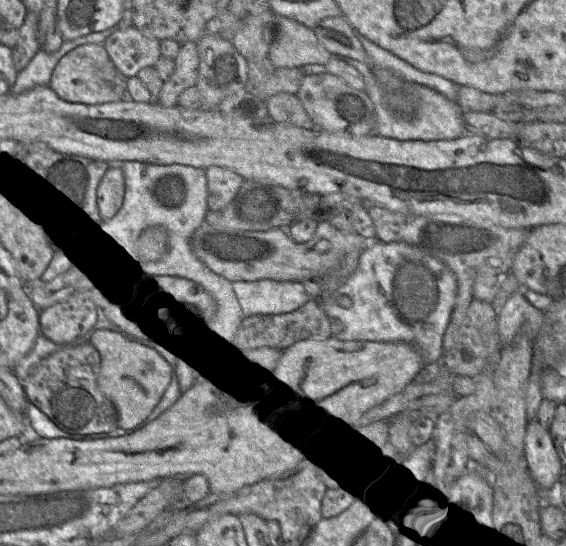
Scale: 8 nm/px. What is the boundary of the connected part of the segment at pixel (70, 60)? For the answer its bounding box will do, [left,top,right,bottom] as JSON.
[49,44,127,104]

